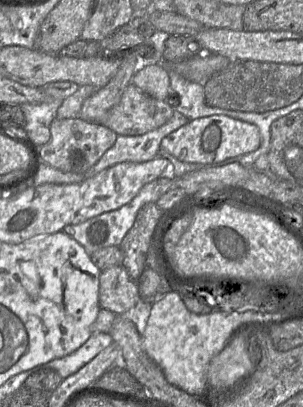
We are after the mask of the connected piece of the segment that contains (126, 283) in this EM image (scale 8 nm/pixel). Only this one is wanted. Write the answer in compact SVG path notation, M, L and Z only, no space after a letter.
M112 266L99 276L99 305L115 315L123 315L140 300L137 281L133 281L126 269Z

